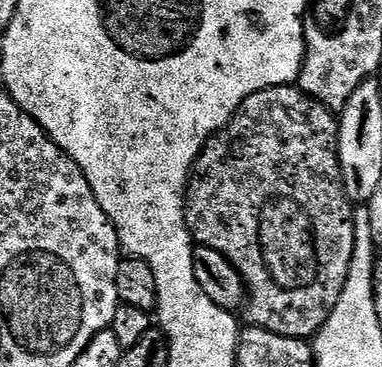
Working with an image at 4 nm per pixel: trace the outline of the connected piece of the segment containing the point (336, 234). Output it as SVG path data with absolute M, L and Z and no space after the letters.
M282 84L276 88L266 88L249 98L231 117L220 132L215 133L207 145L199 151L187 181L185 203L183 205L183 219L187 222L187 229L191 232L191 239L196 245L217 250L217 254L225 254L229 262L241 274L243 283L247 285L245 297L245 313L248 325L264 328L282 336L298 336L311 338L322 328L329 314L337 306L337 298L341 298L341 290L347 281L349 266L353 262L353 250L357 233L355 233L355 212L351 200L345 190L345 182L341 174L339 161L339 122L336 113L317 102L309 94L305 94L297 86Z

